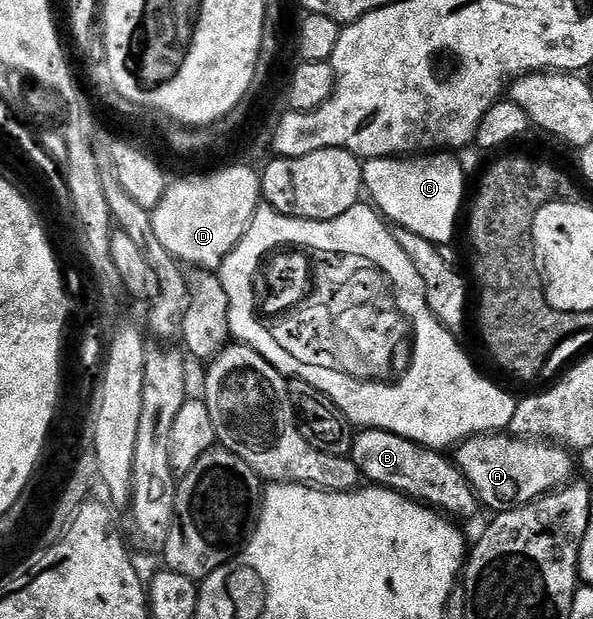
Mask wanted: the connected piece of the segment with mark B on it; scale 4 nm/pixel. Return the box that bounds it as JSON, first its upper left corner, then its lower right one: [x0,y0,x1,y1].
[350,428,478,519]

